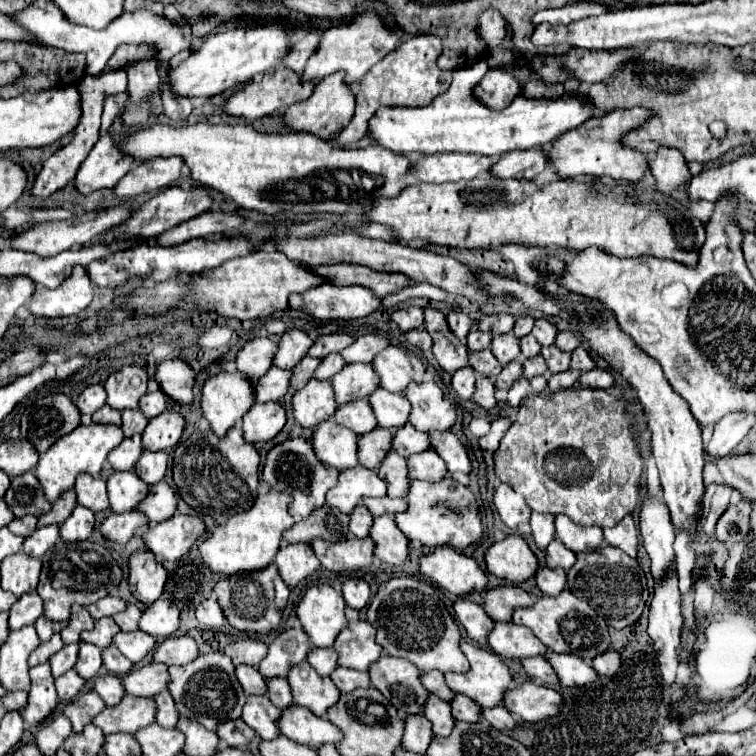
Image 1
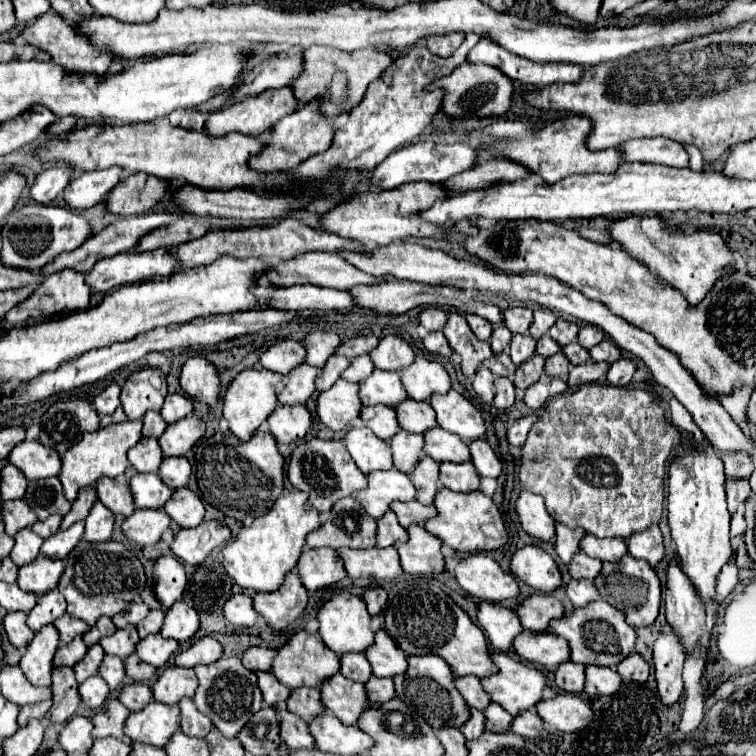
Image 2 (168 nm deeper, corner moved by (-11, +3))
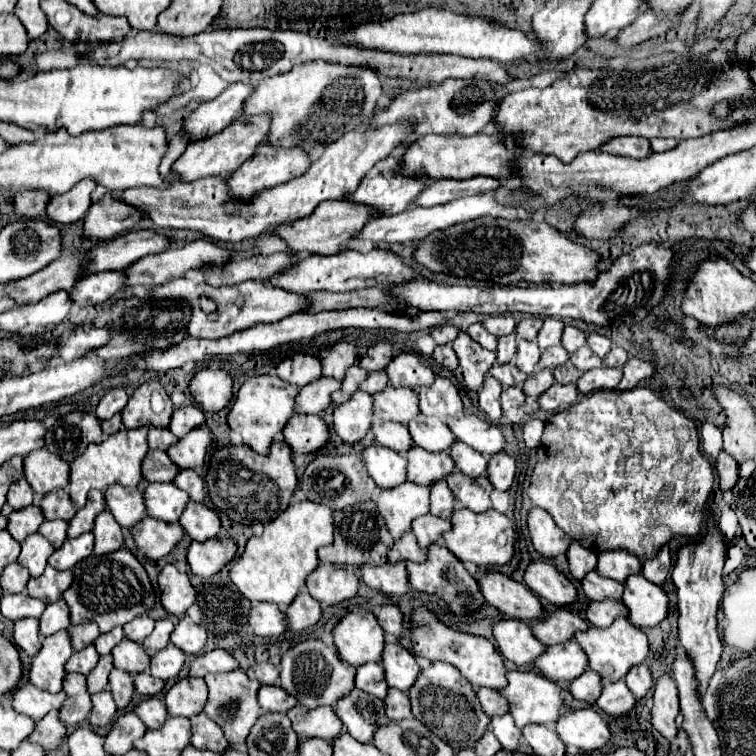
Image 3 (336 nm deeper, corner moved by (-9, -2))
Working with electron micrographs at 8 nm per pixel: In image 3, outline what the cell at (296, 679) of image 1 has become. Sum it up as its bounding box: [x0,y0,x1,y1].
[335,688,387,742]

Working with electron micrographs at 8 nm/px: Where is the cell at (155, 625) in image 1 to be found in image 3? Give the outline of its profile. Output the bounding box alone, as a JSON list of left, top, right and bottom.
[169,616,207,654]

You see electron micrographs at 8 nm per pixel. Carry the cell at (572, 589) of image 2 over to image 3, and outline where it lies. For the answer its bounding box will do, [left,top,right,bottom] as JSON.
[585,600,625,626]

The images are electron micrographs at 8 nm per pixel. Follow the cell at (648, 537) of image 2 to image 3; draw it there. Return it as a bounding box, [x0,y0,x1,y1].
[641,546,671,584]

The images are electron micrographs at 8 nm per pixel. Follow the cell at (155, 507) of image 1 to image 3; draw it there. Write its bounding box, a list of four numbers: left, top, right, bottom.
[179,502,221,542]

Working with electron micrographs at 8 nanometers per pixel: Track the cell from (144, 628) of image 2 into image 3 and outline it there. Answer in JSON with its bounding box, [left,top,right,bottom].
[141,618,173,654]

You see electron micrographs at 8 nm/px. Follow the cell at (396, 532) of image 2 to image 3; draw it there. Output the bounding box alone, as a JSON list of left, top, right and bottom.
[387,532,425,562]

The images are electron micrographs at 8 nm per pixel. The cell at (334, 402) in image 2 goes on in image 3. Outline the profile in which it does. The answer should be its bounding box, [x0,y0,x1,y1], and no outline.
[333,392,373,444]

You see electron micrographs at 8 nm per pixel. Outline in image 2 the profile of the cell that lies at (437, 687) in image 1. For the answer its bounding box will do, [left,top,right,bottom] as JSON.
[455,675,491,711]

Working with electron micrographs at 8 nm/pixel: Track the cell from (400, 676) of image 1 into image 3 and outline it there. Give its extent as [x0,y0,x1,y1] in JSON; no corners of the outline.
[409,662,489,750]

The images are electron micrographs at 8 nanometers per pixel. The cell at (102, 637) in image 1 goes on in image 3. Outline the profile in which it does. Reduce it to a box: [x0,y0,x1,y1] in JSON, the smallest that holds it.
[111,638,149,676]

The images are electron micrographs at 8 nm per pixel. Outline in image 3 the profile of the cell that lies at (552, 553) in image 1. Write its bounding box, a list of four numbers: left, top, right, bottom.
[581,570,621,600]

